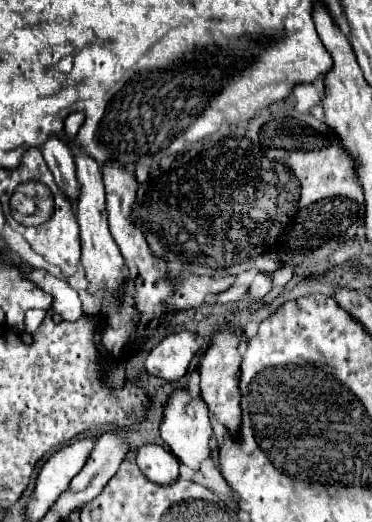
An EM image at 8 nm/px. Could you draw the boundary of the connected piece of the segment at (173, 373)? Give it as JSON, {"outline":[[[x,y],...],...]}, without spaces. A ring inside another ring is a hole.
{"outline":[[[184,330],[178,334],[170,334],[148,352],[144,370],[148,376],[156,376],[168,382],[180,380],[186,374],[196,352],[198,342],[194,340],[194,332]]]}

